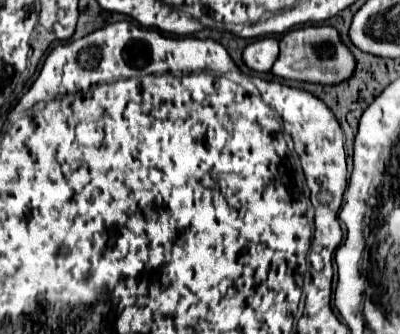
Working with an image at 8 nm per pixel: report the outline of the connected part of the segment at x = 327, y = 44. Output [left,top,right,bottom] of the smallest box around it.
[271,26,355,84]

